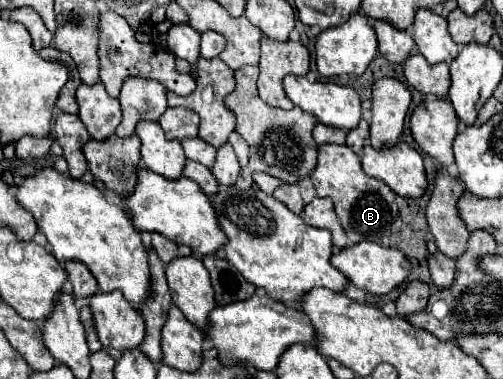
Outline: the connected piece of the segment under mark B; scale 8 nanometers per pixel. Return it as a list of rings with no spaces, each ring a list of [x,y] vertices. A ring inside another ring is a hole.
[[[321,145],[319,161],[315,171],[311,173],[311,181],[319,197],[333,199],[337,217],[349,237],[349,243],[379,241],[383,235],[391,233],[391,223],[399,215],[395,193],[383,181],[365,175],[357,153],[353,153],[347,145]]]

